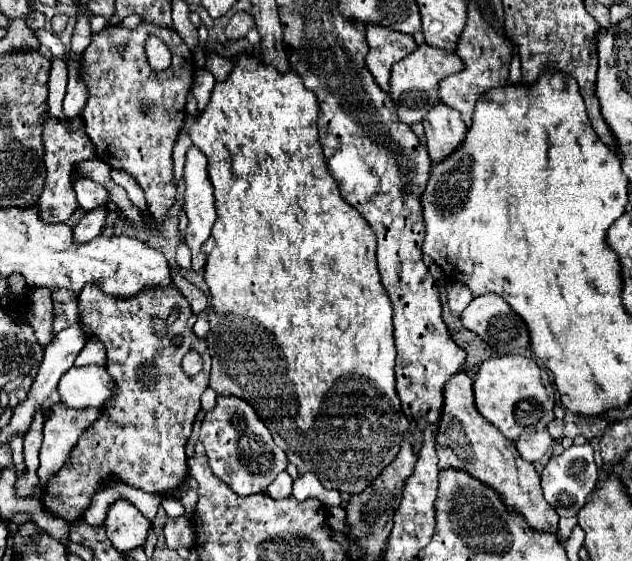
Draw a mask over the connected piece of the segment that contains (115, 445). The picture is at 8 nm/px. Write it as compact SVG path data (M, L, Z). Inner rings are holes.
M85 285L77 301L83 331L99 339L107 349L107 371L115 379L119 393L105 403L101 417L79 437L63 469L43 489L43 507L69 523L83 515L91 495L101 489L99 483L111 475L131 487L163 497L169 497L183 483L187 475L185 443L201 409L199 397L209 387L211 369L205 339L195 337L185 327L193 313L179 289L156 287L131 299L121 299L103 293L97 285ZM173 309L179 311L179 317L169 325L167 337L159 339L153 333L151 315L167 319ZM177 335L183 335L181 345L173 343ZM191 343L203 357L203 369L195 377L187 377L181 369L181 359L191 349Z

